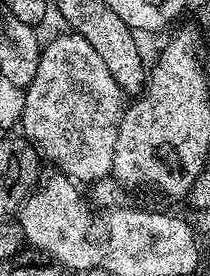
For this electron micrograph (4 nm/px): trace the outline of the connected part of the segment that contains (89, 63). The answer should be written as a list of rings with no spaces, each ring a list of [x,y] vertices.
[[[63,32],[41,48],[38,71],[24,92],[24,106],[18,125],[24,128],[23,136],[45,158],[48,156],[65,177],[77,183],[91,183],[109,176],[114,167],[114,143],[118,140],[118,127],[126,108],[126,94],[120,90],[118,83],[114,83],[114,75],[110,75],[98,51],[94,51],[82,35]]]

